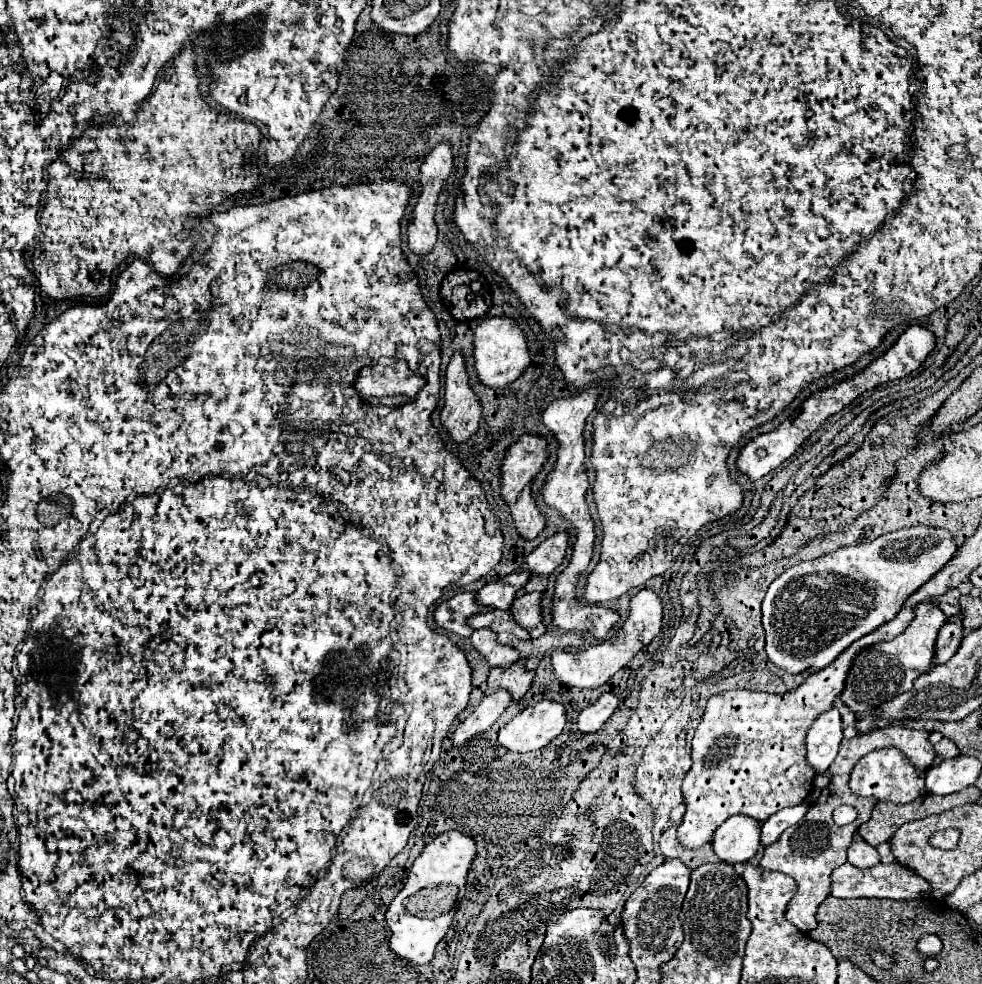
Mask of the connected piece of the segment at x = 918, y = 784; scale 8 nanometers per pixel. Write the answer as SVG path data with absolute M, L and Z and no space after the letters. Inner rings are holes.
M883 748L877 752L869 752L857 762L851 774L851 790L857 796L865 796L865 798L873 796L881 802L893 800L895 804L907 804L913 802L917 796L925 794L925 772L913 768L905 760L905 756L897 752L897 748Z

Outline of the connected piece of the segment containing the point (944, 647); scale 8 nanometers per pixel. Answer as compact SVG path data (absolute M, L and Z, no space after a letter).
M957 616L953 622L947 622L937 638L937 660L935 664L945 664L953 652L957 652L961 640L963 640L963 624L961 624L961 616Z

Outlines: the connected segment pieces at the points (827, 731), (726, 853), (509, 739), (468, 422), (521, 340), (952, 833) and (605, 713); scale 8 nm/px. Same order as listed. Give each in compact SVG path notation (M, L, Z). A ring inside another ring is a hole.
M831 708L829 712L821 714L815 720L813 728L809 728L809 736L807 736L809 764L813 764L817 772L827 770L837 756L841 740L843 740L841 714L837 708Z
M737 814L727 818L715 832L715 854L729 864L749 862L761 844L761 822Z
M543 700L507 722L499 730L499 744L511 752L541 750L565 730L565 722L565 706Z
M461 352L451 356L445 378L445 406L441 412L441 422L447 428L449 438L463 444L477 432L483 408L469 384L465 358Z
M493 316L485 318L475 328L475 370L481 380L481 384L489 388L501 388L505 384L515 382L531 364L527 338L521 332L521 328L515 324L515 320L507 316Z
M949 828L949 830L941 830L941 832L935 832L931 838L929 838L929 844L933 848L939 848L939 850L951 850L955 848L959 842L959 832L955 828Z
M605 692L599 696L599 700L591 706L587 706L581 714L579 714L579 720L577 720L577 728L583 732L583 734L593 734L593 732L599 732L603 728L603 724L611 718L611 714L615 712L619 700L613 692Z

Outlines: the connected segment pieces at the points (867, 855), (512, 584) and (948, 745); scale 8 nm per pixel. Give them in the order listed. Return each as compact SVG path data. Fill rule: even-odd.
M853 842L847 850L847 862L861 870L867 870L867 868L873 868L875 864L879 864L879 854L867 842Z
M513 572L513 574L505 576L503 580L485 584L477 592L477 602L483 606L489 606L489 608L509 610L513 600L515 600L517 590L523 588L529 578L531 578L531 572Z
M943 738L943 740L941 740L941 742L937 742L933 748L935 748L935 754L937 754L937 756L941 756L943 760L955 758L955 756L959 754L959 750L957 750L955 742L953 742L953 740L949 740L949 738Z

